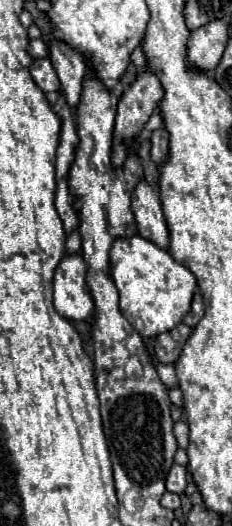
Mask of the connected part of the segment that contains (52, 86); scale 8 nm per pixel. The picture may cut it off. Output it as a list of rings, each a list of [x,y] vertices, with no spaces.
[[[35,58],[31,68],[31,78],[43,92],[57,92],[59,90],[59,78],[51,66],[49,58]]]

